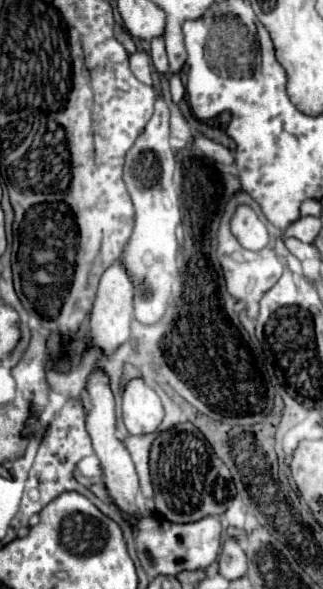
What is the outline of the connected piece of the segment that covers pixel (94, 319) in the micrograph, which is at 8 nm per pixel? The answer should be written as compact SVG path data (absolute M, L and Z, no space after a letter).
M117 259L111 267L105 269L97 287L97 297L89 315L91 345L97 345L103 351L103 355L113 355L117 347L121 347L129 339L131 321L133 321L133 283L123 261Z

